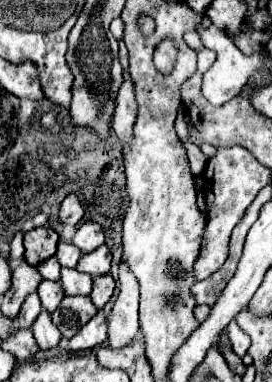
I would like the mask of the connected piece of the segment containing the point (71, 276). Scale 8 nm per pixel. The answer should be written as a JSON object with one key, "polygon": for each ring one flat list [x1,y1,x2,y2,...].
{"polygon":[[63,268,61,270,61,282,63,282,63,290,65,294,81,294,81,296,89,296,91,294,91,286,93,286,93,278,89,274,71,270,71,268]]}

